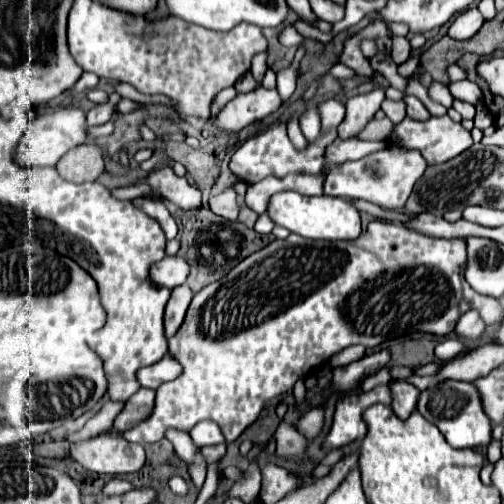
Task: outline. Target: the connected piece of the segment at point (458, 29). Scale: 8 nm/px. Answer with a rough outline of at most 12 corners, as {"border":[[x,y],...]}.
{"border":[[476,6],[464,10],[448,36],[466,40],[480,30],[484,16]]}

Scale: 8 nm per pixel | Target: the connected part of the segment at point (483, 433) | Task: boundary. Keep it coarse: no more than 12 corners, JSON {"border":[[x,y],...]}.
{"border":[[442,380],[418,396],[416,410],[450,446],[492,440],[474,382]]}

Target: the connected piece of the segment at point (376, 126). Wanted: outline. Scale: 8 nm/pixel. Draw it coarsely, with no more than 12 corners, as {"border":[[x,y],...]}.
{"border":[[372,120],[358,134],[362,140],[386,140],[394,122]]}

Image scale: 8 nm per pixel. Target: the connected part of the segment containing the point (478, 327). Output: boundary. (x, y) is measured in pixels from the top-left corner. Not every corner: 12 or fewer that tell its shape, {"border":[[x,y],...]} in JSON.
{"border":[[466,312],[454,326],[462,340],[478,340],[486,324],[478,312]]}

